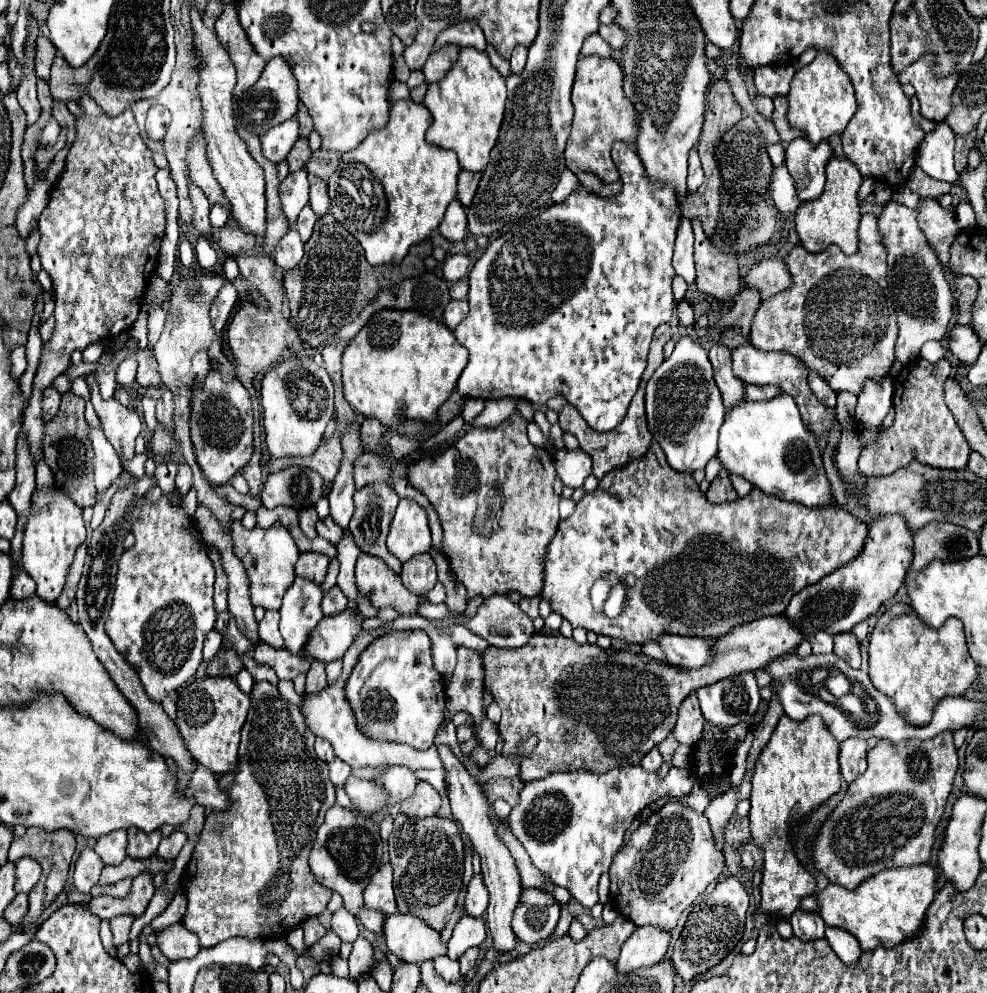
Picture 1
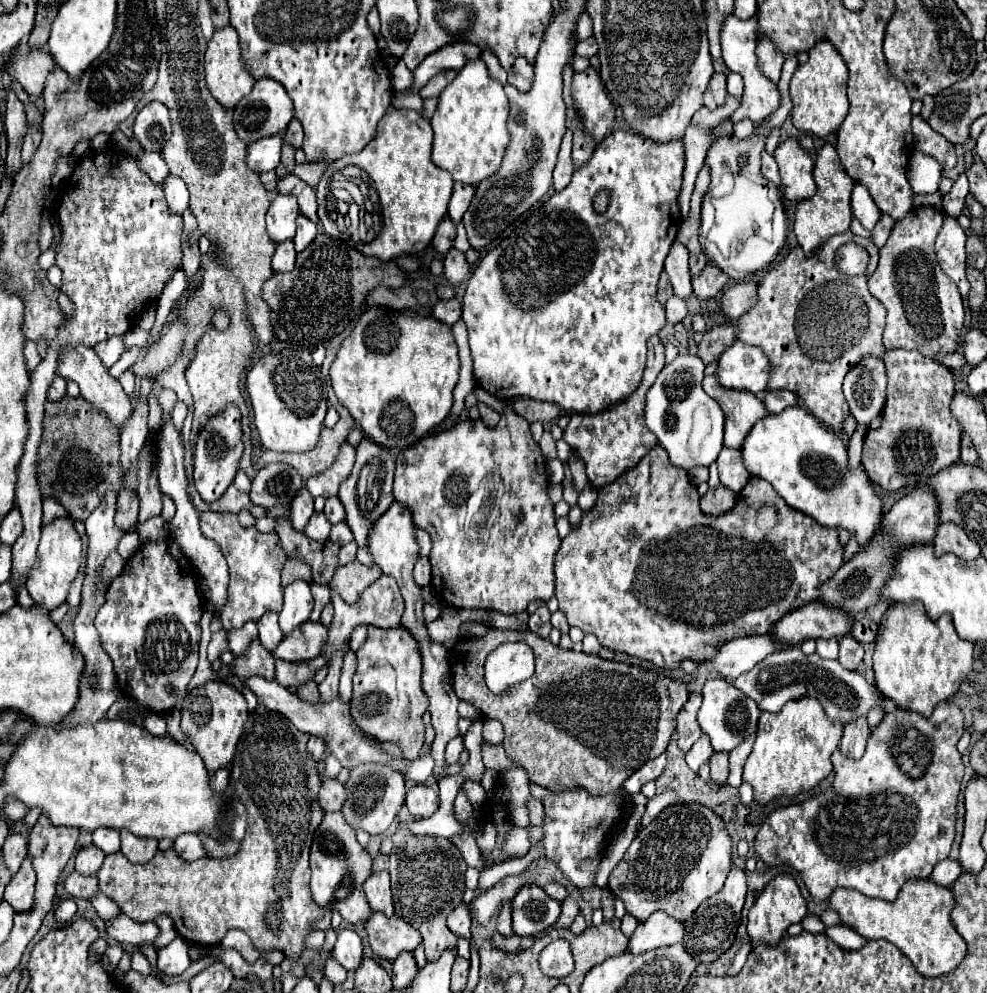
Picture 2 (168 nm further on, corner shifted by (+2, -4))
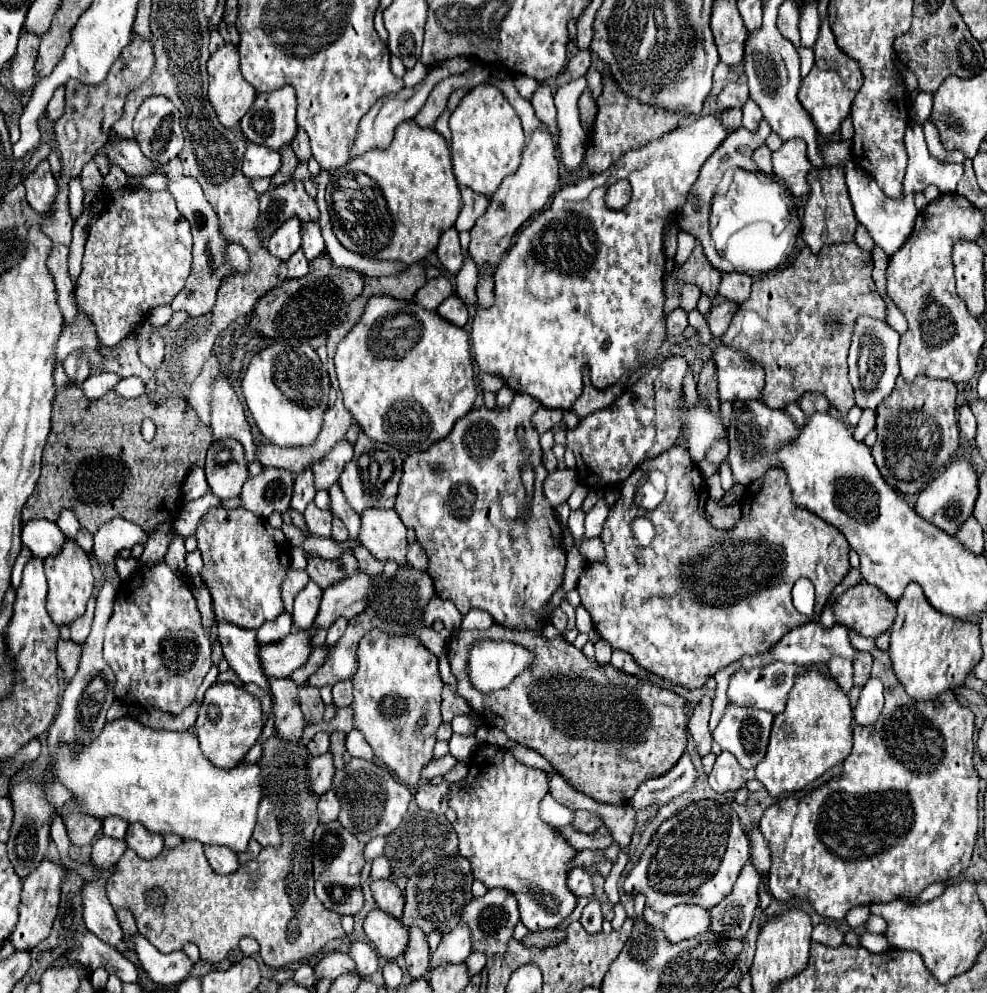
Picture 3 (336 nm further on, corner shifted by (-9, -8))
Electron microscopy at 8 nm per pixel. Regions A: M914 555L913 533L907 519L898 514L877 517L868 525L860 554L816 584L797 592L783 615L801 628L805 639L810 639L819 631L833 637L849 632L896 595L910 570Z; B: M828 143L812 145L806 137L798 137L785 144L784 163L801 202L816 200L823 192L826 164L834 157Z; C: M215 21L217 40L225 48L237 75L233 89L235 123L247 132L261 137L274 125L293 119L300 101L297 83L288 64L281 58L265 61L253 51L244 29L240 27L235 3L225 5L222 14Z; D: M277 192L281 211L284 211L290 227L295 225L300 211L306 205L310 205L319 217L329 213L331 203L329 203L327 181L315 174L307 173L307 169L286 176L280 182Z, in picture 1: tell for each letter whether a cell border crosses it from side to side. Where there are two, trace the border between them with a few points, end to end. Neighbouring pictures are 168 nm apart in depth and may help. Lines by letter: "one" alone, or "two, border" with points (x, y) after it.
A: one
B: one
C: two, border (266, 61), (257, 80), (240, 96), (234, 98)
D: two, border (307, 173), (308, 189), (308, 204)

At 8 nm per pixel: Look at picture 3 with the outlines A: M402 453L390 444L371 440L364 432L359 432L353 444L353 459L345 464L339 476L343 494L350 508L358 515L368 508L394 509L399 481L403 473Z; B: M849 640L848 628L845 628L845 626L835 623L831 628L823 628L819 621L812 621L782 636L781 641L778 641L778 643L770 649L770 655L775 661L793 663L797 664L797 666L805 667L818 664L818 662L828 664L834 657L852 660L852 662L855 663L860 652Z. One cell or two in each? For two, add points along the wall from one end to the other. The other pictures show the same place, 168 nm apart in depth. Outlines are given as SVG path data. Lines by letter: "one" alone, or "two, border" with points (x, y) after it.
A: one
B: one

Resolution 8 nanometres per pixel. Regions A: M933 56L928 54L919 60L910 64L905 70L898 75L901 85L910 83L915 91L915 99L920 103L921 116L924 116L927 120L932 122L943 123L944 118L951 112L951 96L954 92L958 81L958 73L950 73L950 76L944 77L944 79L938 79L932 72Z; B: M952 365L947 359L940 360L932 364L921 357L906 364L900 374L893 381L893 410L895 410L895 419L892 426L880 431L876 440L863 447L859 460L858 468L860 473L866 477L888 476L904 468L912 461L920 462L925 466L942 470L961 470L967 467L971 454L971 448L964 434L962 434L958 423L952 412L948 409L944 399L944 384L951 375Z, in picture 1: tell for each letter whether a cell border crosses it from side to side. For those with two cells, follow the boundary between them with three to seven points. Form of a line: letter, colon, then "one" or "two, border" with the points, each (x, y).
A: one
B: one

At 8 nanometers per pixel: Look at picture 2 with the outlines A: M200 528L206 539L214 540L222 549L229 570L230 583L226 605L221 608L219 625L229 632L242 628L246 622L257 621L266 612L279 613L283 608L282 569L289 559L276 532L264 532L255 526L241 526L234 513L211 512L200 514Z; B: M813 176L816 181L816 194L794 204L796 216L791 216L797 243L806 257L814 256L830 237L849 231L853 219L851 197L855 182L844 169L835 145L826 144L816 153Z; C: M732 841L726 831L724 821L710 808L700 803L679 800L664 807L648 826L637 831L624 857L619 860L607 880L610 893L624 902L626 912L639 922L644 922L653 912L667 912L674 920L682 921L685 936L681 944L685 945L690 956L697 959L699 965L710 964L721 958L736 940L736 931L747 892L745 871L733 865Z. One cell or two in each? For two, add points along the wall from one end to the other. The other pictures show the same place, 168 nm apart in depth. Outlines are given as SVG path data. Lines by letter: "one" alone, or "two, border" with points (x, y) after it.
A: one
B: one
C: two, border (733, 865), (722, 887), (705, 899), (684, 922)

